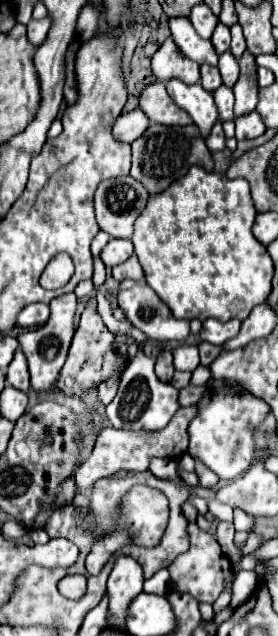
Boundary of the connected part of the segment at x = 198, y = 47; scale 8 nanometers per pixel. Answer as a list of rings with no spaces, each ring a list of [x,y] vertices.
[[[178,17],[178,19],[170,19],[170,31],[172,31],[172,39],[176,41],[178,49],[190,57],[192,61],[196,61],[198,65],[208,63],[208,65],[218,65],[218,55],[212,47],[210,41],[200,39],[194,33],[194,27],[190,23],[188,17]]]

